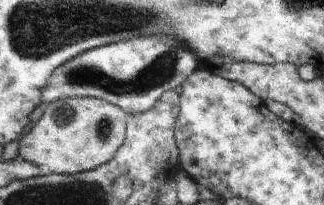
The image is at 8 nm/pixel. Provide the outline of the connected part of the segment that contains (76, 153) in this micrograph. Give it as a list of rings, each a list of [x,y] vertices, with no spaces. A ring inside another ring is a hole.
[[[70,97],[49,102],[42,117],[35,122],[30,132],[20,139],[18,157],[50,173],[71,175],[91,171],[115,158],[126,140],[129,116],[124,109],[92,97]]]

